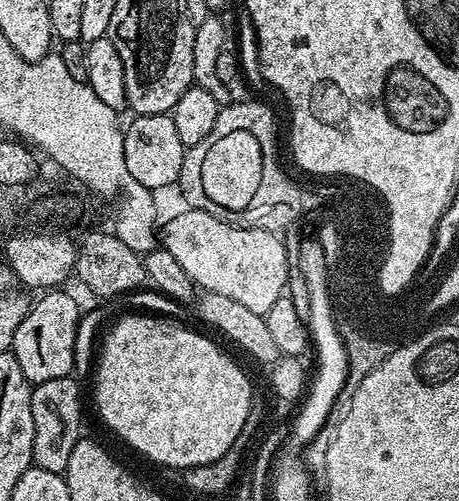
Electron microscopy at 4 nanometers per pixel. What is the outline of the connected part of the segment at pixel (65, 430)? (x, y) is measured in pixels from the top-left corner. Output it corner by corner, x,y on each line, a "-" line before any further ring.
73,375
64,378
52,378
52,382
40,382
33,385
30,401
32,402
32,454
34,464
44,470
65,473
72,446
83,435
82,432
82,392
74,381

